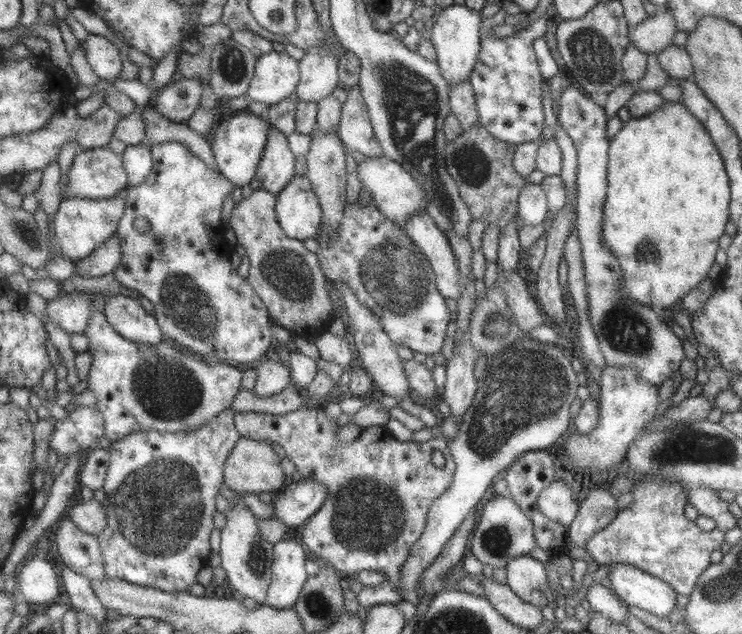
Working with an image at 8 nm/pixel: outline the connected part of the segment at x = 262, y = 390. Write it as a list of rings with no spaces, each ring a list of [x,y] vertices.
[[[266,358],[256,367],[258,381],[254,389],[260,396],[280,396],[283,390],[295,384],[293,370],[286,367],[280,360],[274,361]]]

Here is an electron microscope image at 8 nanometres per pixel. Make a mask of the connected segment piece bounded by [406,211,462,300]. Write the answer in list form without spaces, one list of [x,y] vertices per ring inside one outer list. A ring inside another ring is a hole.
[[[427,211],[414,215],[406,225],[406,232],[410,238],[420,246],[420,250],[434,265],[438,290],[441,290],[446,298],[457,300],[462,291],[459,285],[459,266],[448,236]]]

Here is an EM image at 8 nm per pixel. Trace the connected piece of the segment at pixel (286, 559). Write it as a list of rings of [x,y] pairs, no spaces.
[[[295,539],[281,540],[275,546],[274,580],[269,604],[279,609],[294,608],[310,580],[306,568],[308,550]]]

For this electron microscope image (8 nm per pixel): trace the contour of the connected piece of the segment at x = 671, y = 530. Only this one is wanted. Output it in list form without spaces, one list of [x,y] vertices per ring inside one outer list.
[[[658,477],[638,479],[631,490],[632,504],[617,512],[614,520],[598,531],[586,550],[599,565],[632,565],[667,582],[677,594],[689,597],[696,581],[712,564],[710,553],[724,544],[726,531],[704,532],[684,515],[685,488],[674,480]]]

